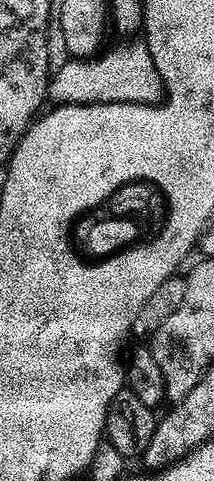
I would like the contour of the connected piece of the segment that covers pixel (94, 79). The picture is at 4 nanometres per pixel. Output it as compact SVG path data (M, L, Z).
M125 42L121 48L111 48L107 53L104 51L102 54L96 55L94 58L87 58L80 62L78 59L69 58L65 62L65 66L54 69L50 73L47 81L47 95L52 101L59 104L157 104L162 101L165 93L163 90L163 83L161 82L161 74L157 74L157 66L153 66L153 58L149 54L146 44L142 42L136 42L136 44L127 44L131 42Z

